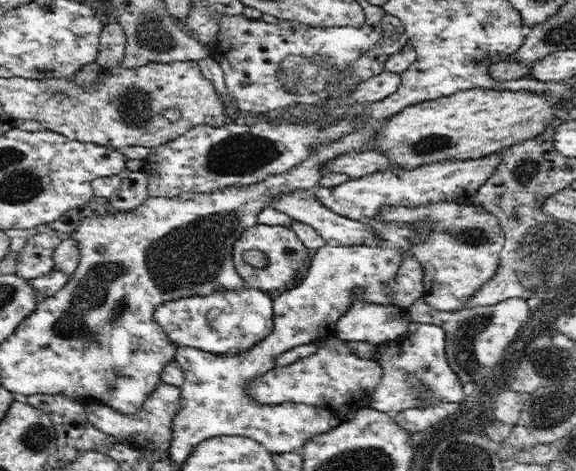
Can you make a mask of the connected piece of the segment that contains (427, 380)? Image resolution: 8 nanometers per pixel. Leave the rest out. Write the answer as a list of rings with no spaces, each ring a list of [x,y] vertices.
[[[413,323],[409,331],[385,343],[383,351],[377,351],[377,363],[381,366],[382,377],[369,406],[392,418],[401,410],[429,405],[431,401],[459,403],[465,399],[461,380],[447,361],[445,331],[439,325]]]

